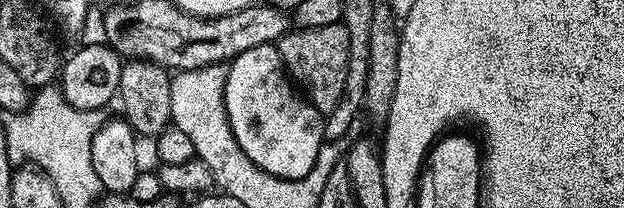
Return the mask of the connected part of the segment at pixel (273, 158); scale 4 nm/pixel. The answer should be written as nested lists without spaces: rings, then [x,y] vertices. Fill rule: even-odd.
[[[277,45],[248,48],[232,59],[226,72],[224,104],[230,131],[252,164],[288,180],[300,180],[312,172],[324,141],[324,115],[296,89],[282,65]]]

